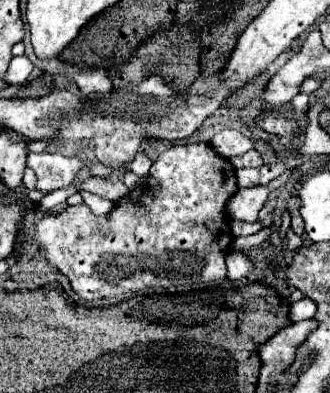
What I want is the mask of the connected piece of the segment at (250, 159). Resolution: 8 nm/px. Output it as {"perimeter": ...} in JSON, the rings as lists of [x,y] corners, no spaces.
{"perimeter":[[[247,151],[245,155],[231,157],[229,163],[233,163],[235,169],[241,169],[241,167],[261,167],[263,159],[261,159],[261,155],[257,151]]]}

